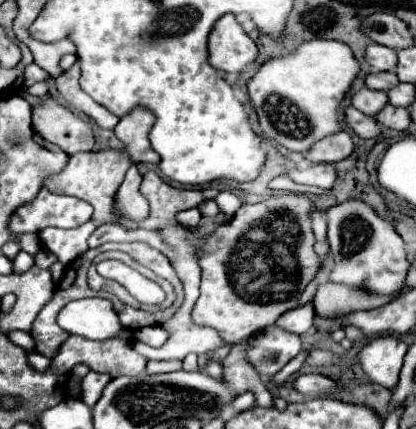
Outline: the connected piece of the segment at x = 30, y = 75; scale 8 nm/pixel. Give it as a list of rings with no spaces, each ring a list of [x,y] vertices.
[[[31,63],[24,70],[24,85],[26,87],[40,81],[49,80],[50,78],[50,74],[41,69],[35,63]]]

